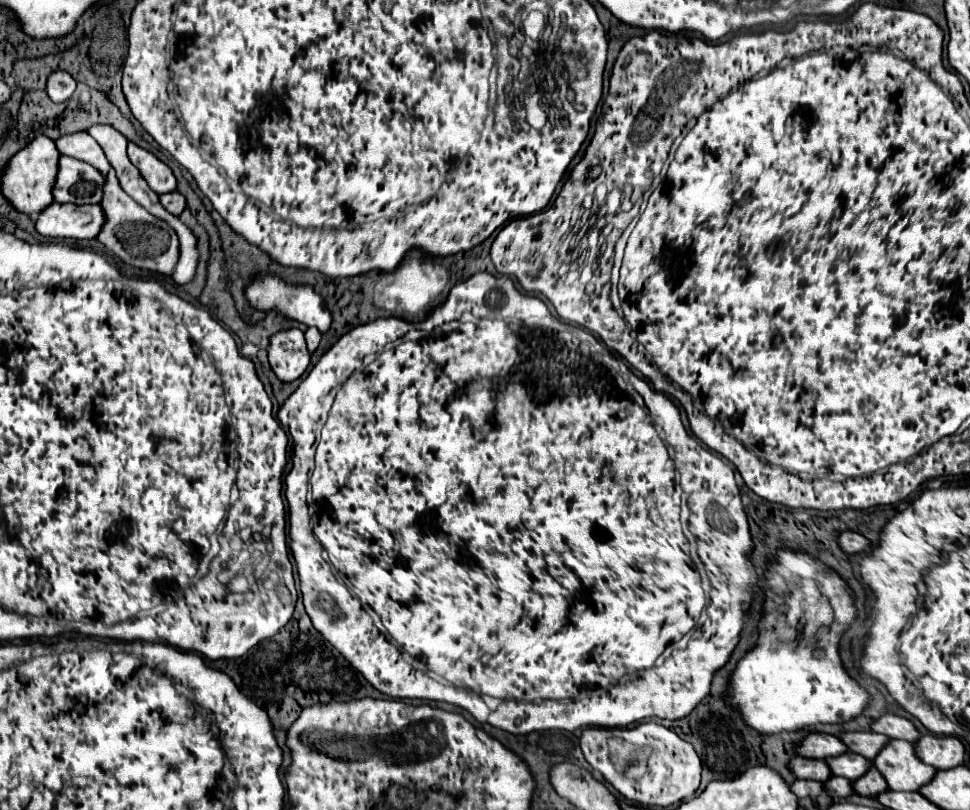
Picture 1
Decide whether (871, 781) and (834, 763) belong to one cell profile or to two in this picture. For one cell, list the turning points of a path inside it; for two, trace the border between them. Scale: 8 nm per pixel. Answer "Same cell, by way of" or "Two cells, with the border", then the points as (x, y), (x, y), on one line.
Two cells, with the border (851, 782), (862, 777), (873, 766)

